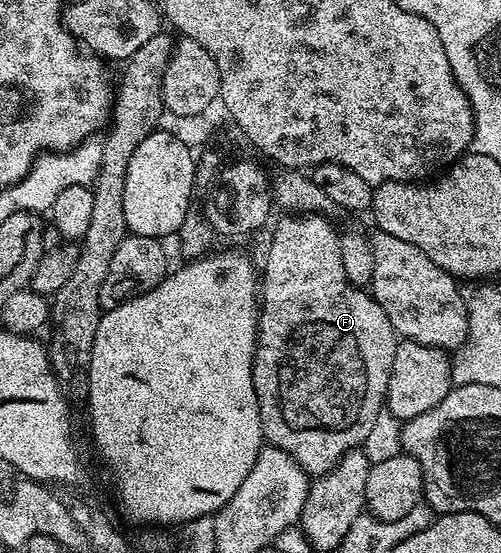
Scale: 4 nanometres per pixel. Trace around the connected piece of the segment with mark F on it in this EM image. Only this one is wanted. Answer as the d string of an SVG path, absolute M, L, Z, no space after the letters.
M309 213L304 217L281 217L277 223L277 228L273 231L273 236L269 239L269 248L265 251L265 271L263 267L263 274L259 279L259 322L257 325L257 352L253 354L253 387L257 390L257 403L261 406L261 434L264 442L270 447L278 447L283 449L283 453L287 453L291 458L300 465L302 469L310 474L310 476L316 477L318 475L325 475L345 456L348 451L358 450L362 446L361 442L368 437L373 431L373 426L377 423L377 418L380 417L381 411L383 415L383 408L386 406L385 394L387 393L387 385L389 384L389 378L391 377L391 365L395 361L395 353L397 352L397 344L399 342L399 336L394 331L391 321L387 321L387 313L383 313L383 309L376 301L373 300L372 294L368 290L354 287L352 283L347 281L347 273L343 273L343 257L339 257L339 231L338 228L333 228L328 223L326 216L321 213Z

